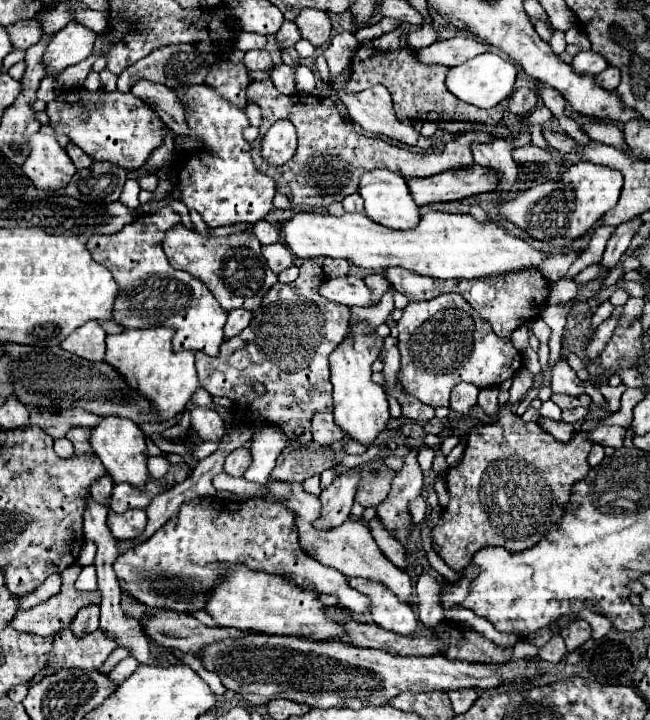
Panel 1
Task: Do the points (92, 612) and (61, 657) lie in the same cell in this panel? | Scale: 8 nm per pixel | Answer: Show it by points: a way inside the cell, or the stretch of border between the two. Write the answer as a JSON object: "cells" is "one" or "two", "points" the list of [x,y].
{"cells":"two","points":[[70,629],[72,634],[79,639],[99,629]]}

